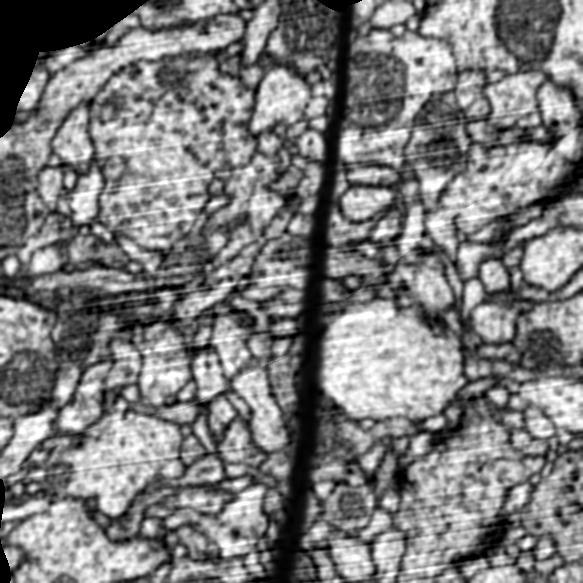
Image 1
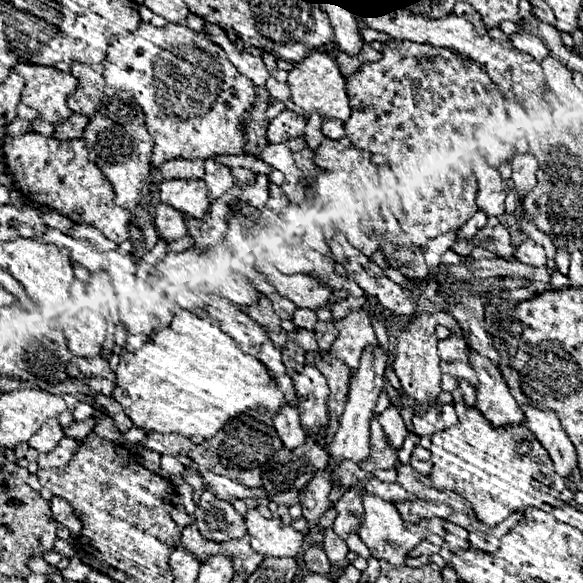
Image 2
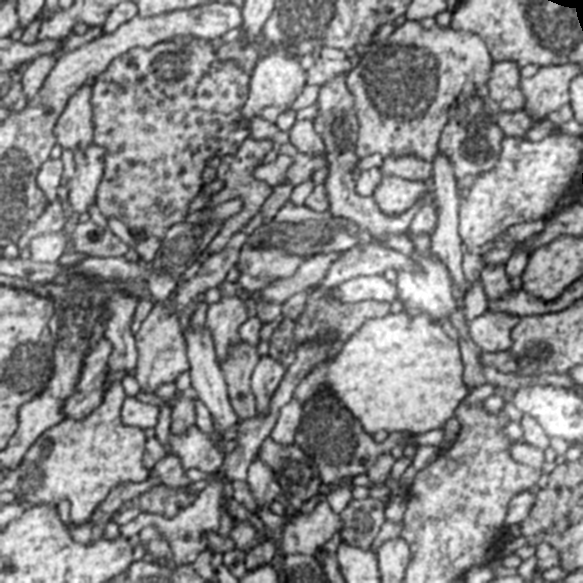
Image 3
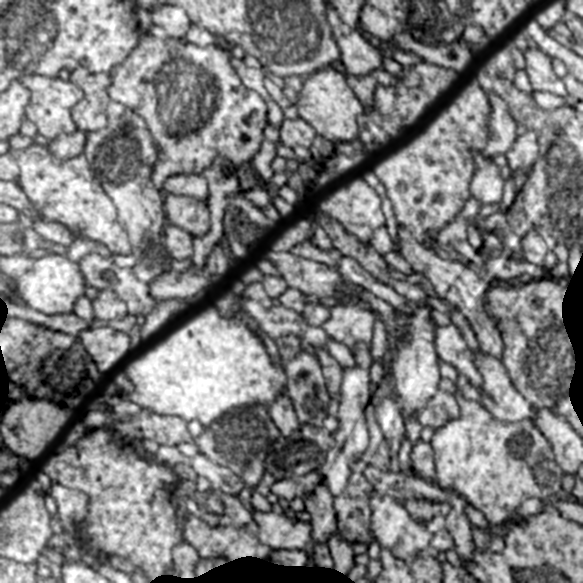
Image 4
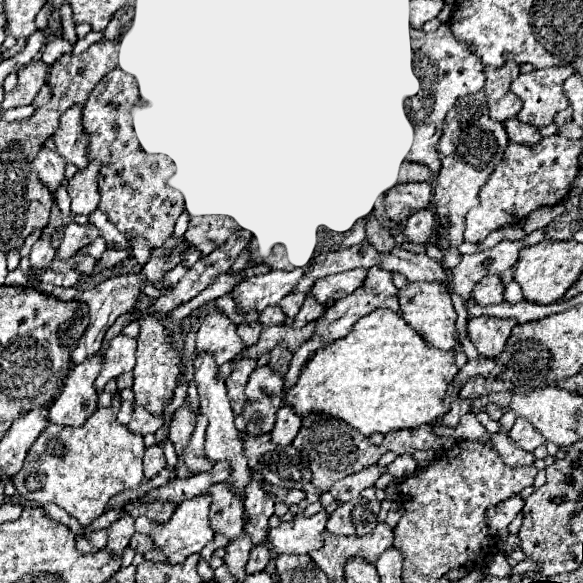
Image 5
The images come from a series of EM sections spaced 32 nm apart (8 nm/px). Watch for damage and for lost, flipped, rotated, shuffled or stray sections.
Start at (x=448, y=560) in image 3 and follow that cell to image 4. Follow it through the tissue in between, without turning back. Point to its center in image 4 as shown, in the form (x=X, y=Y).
(x=131, y=516)

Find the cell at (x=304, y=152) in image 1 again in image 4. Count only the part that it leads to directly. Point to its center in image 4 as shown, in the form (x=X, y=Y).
(x=296, y=132)

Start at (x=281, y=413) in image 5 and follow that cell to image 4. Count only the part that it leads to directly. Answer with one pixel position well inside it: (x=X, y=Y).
(x=282, y=413)

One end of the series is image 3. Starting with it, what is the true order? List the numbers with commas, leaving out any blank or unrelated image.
3, 1, 2, 5, 4

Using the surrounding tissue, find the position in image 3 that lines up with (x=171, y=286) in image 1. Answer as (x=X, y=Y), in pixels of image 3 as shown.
(x=165, y=274)

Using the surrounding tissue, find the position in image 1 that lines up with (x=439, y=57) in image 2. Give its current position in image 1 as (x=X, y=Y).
(x=154, y=72)

